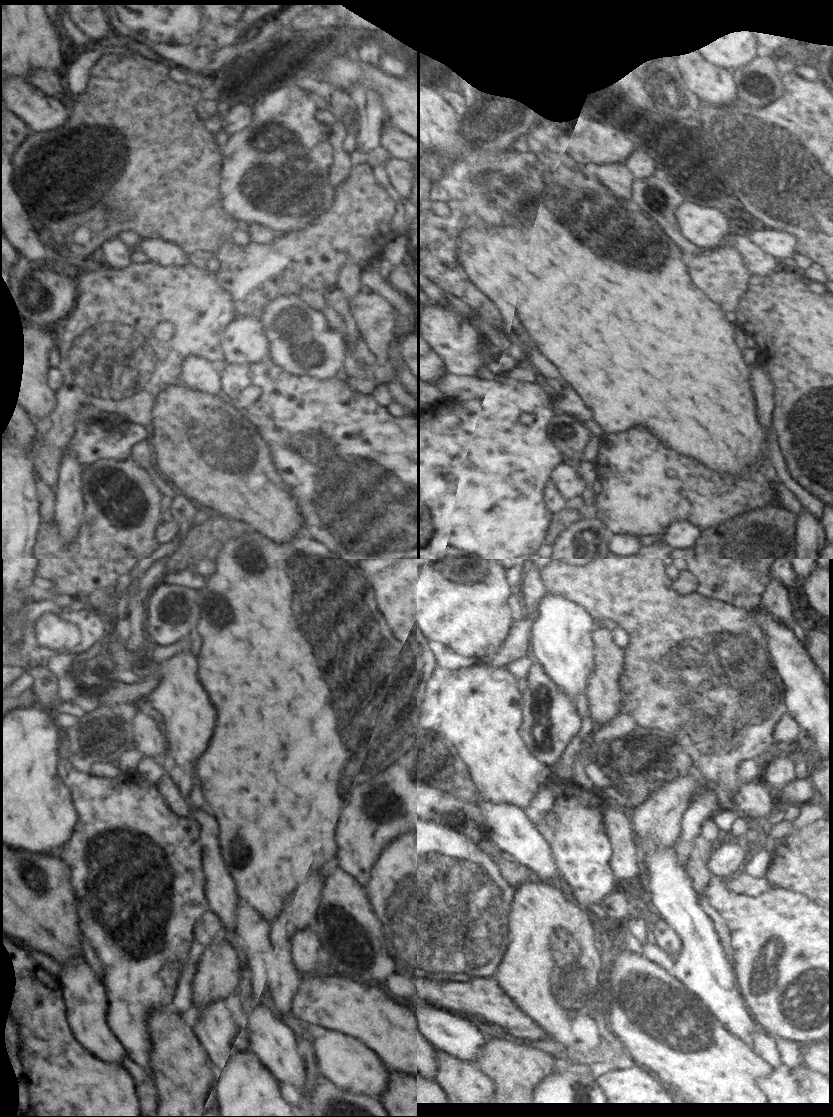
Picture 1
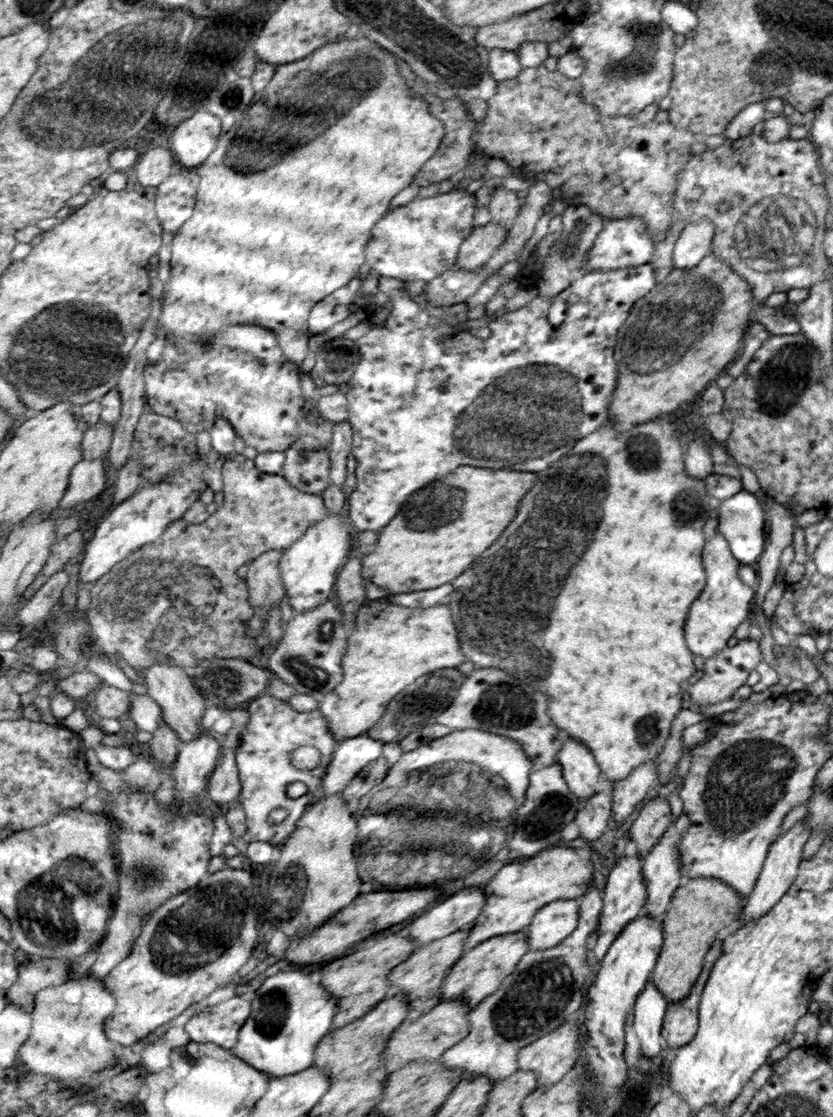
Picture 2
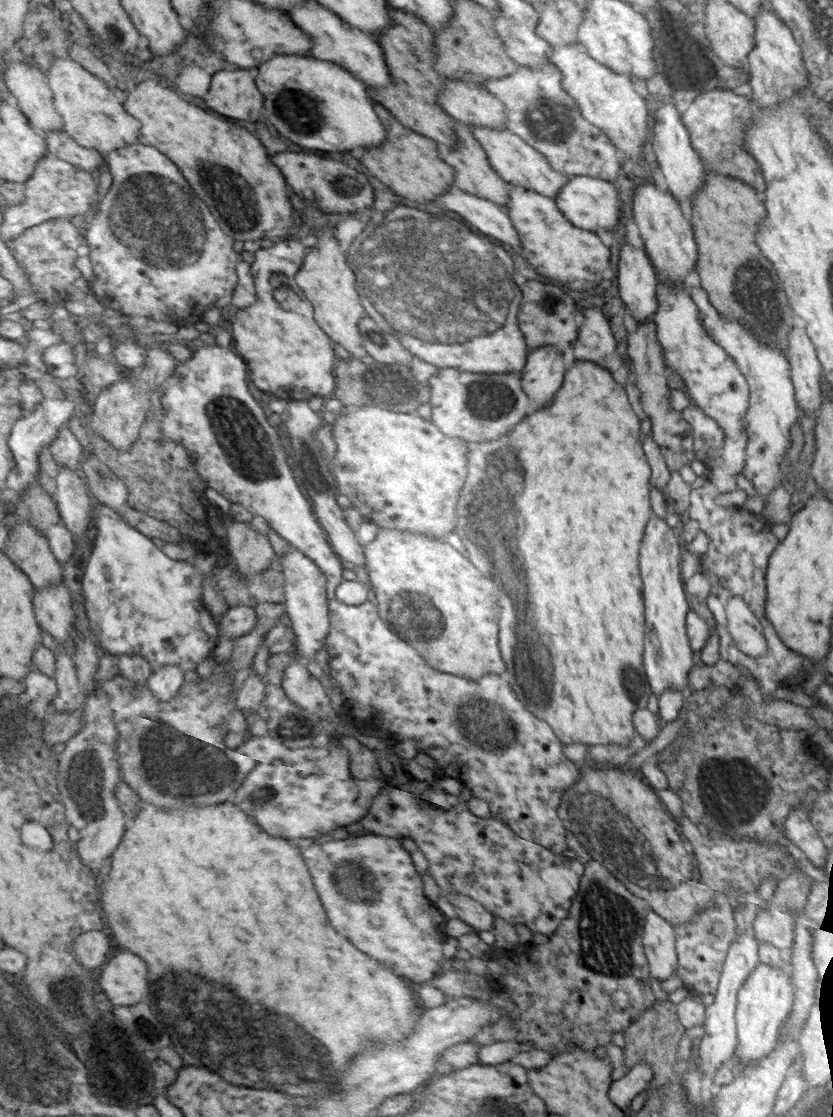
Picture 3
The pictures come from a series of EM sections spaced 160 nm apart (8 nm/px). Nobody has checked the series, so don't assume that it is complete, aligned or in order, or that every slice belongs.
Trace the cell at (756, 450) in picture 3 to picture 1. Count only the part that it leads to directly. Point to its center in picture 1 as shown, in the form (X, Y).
(139, 873)

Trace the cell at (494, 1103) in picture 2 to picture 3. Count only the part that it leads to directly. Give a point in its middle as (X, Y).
(559, 19)

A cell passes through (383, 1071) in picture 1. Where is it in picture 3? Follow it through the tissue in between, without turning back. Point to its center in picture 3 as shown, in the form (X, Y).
(593, 204)

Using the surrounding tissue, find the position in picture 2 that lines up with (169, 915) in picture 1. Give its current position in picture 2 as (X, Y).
(692, 812)

